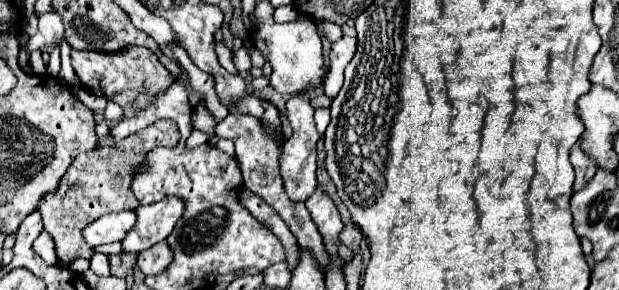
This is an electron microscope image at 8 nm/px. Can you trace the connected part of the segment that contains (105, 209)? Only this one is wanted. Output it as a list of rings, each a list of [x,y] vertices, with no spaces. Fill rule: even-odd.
[[[159,120],[153,126],[145,128],[143,132],[127,136],[123,142],[113,144],[111,138],[105,138],[97,144],[95,150],[79,154],[65,176],[61,178],[59,188],[53,194],[47,194],[41,204],[39,212],[43,214],[45,230],[55,240],[55,252],[63,266],[69,266],[75,258],[91,258],[93,248],[83,238],[83,228],[97,218],[109,212],[123,212],[135,210],[139,206],[137,198],[133,196],[129,184],[133,168],[143,162],[145,154],[155,146],[175,146],[179,142],[179,130],[169,120]]]

